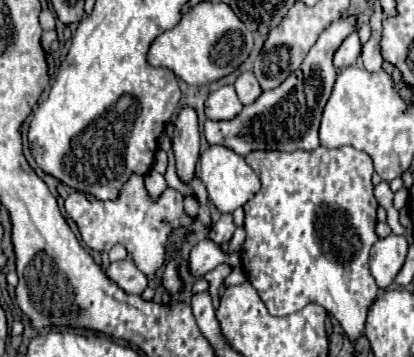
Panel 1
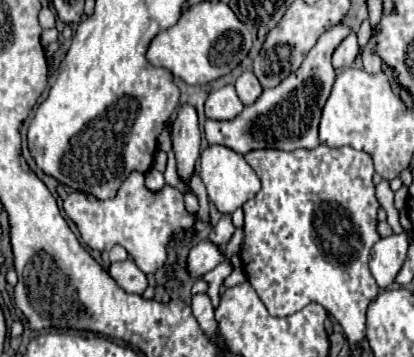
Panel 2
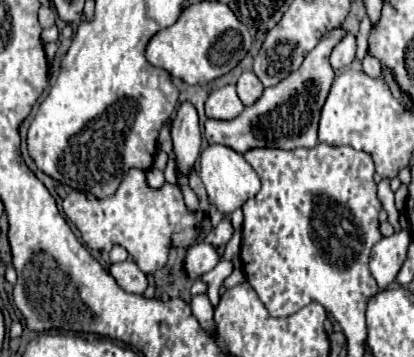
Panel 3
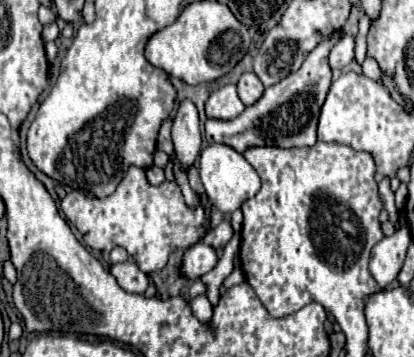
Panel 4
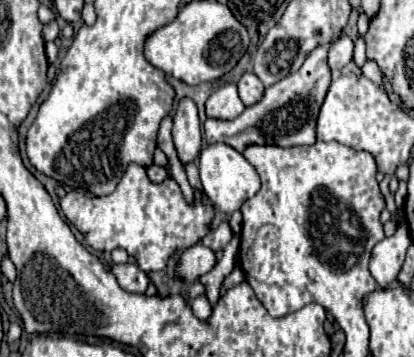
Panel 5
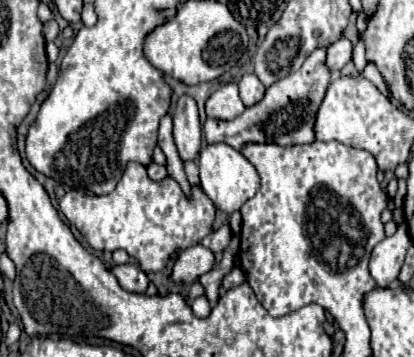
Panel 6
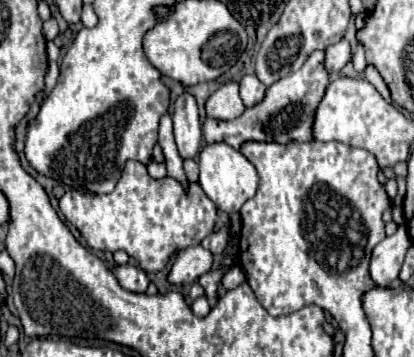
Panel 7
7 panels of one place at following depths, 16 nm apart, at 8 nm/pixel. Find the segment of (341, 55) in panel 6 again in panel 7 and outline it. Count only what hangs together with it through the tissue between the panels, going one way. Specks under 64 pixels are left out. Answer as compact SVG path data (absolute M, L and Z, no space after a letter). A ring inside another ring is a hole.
M342 38L340 42L336 42L336 44L326 48L324 66L328 68L330 74L340 72L348 62L350 62L350 42L346 38Z

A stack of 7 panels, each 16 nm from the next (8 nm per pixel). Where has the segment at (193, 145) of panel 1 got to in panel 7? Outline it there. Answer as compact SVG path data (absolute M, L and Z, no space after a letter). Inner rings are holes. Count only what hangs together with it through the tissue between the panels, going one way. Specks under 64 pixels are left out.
M188 94L178 96L172 118L174 118L174 138L182 160L196 158L200 152L200 140L202 140L196 100Z

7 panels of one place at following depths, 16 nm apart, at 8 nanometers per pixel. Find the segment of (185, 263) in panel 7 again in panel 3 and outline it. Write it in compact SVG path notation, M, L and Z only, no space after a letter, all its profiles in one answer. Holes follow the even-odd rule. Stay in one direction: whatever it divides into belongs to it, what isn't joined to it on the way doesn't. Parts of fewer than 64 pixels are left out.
M198 242L186 254L186 272L192 280L196 280L196 278L204 276L206 272L210 272L220 260L222 260L222 256L218 254L216 246L212 246L208 242Z

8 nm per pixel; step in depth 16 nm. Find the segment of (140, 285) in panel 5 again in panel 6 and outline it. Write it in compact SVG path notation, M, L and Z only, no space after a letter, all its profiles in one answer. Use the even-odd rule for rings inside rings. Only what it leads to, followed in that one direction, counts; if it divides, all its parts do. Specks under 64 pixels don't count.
M126 262L126 264L120 264L120 266L114 266L112 268L112 274L116 276L118 284L128 290L128 292L146 292L150 280L148 276L134 264L134 262Z

